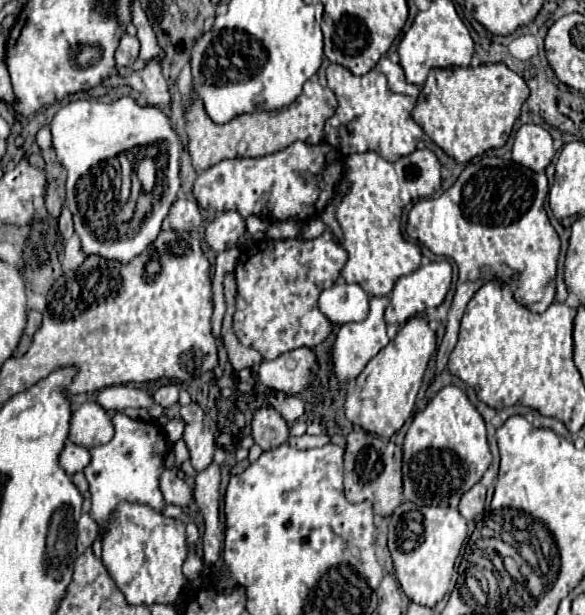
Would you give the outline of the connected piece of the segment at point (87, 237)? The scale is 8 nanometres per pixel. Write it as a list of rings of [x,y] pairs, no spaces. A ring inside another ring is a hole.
[[[124,96],[124,98],[120,98],[120,100],[112,102],[112,104],[104,104],[104,102],[98,102],[98,100],[74,100],[74,102],[68,102],[66,106],[62,106],[62,108],[56,112],[56,116],[54,116],[52,124],[50,124],[50,130],[52,130],[52,146],[54,146],[54,150],[56,150],[56,156],[58,156],[60,164],[66,168],[66,172],[68,172],[68,180],[66,180],[66,204],[68,204],[70,212],[74,214],[74,228],[76,228],[76,234],[80,236],[82,250],[84,250],[86,254],[102,254],[104,258],[120,260],[120,262],[128,262],[130,258],[138,256],[138,254],[140,254],[142,250],[146,250],[148,244],[154,242],[154,238],[158,236],[160,224],[162,224],[162,220],[166,218],[168,208],[170,208],[172,202],[176,200],[176,192],[178,192],[178,188],[180,188],[180,178],[178,178],[178,152],[180,152],[180,142],[178,142],[176,132],[170,128],[168,116],[166,116],[162,110],[154,108],[154,106],[140,106],[140,104],[136,104],[130,96]],[[146,144],[158,144],[160,150],[166,152],[166,168],[164,168],[164,190],[162,190],[162,196],[160,196],[160,200],[154,204],[154,210],[146,212],[146,216],[144,216],[142,212],[136,212],[136,208],[134,208],[134,210],[124,210],[124,208],[122,208],[122,204],[120,204],[120,188],[118,188],[118,186],[112,186],[110,180],[114,180],[114,178],[108,178],[108,168],[110,168],[110,160],[116,158],[118,154],[122,154],[122,152],[126,152],[126,150],[130,150],[130,148],[134,148],[134,146],[146,146]]]

